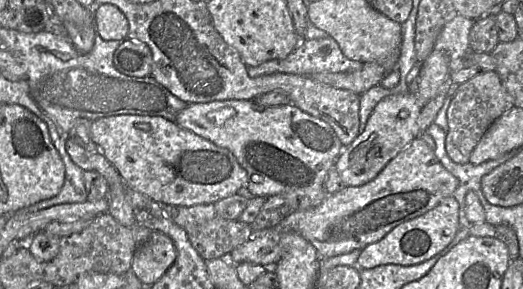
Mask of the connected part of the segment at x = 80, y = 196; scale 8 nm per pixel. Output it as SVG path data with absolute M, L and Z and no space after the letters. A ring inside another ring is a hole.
M64 152L63 156L60 157L65 166L65 181L59 194L17 212L35 212L59 204L83 203L87 201L88 193L83 179L84 171L72 161L68 152Z

